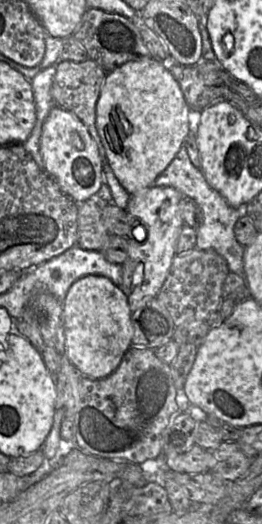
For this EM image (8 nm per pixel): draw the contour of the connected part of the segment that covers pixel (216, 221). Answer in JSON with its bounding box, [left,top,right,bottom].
[151,144,245,276]

